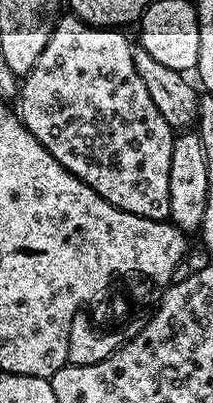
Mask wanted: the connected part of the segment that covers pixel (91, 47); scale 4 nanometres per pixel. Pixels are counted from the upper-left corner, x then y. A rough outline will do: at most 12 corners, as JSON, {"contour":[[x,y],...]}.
{"contour":[[60,17],[17,113],[109,204],[170,219],[176,135],[119,28]]}

